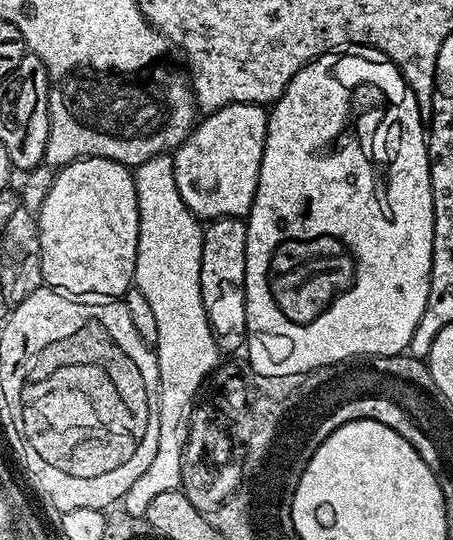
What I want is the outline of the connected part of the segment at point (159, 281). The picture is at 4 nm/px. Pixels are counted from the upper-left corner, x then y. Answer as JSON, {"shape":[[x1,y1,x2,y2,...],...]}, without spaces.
{"shape":[[167,154,154,156,134,165,133,175,139,211,134,287,145,294,157,320,157,340,153,347,159,363,159,429,153,462,149,462,145,474,125,490,121,507,129,514,146,517,147,508,159,495,174,492,182,485,181,466,191,410,207,377,220,363,221,353,201,302,204,225,191,213,189,206,181,202,177,178,173,174,173,159]]}

